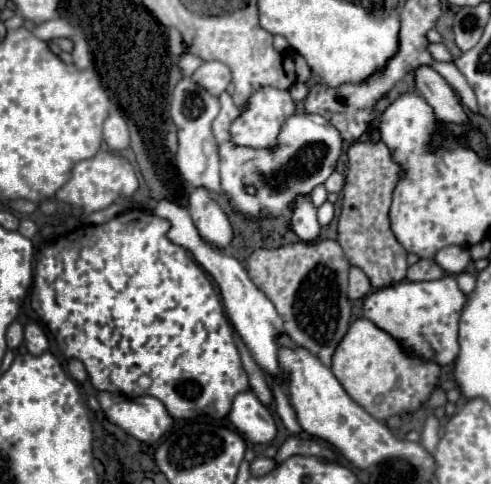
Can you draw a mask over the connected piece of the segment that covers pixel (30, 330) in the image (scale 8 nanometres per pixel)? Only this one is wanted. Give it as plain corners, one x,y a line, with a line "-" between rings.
30,323
24,327
24,343
32,355
42,355
48,349
48,339
40,325

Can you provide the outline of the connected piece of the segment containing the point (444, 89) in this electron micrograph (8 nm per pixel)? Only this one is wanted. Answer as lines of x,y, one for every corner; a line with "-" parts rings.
422,65
414,69
414,81
416,81
416,91
434,109
438,121
466,123
466,113
460,101
456,99
456,93
440,73
436,73
432,67

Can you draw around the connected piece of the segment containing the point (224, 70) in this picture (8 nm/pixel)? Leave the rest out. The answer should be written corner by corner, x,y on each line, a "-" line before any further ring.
206,61
200,65
198,71
194,71
192,79
196,79
196,83
200,83
200,87
204,87
206,91
210,91
212,95
220,95
230,79
232,79
232,73
228,69
228,65
220,63
220,61

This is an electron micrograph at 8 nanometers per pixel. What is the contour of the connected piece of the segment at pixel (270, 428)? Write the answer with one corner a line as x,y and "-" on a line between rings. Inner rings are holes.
242,391
234,397
230,409
232,425
252,443
270,443
276,435
274,417
270,415
268,407
264,407
252,391

